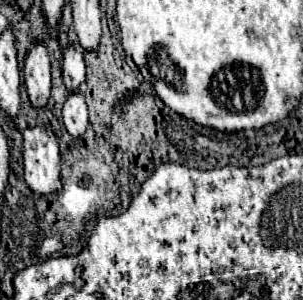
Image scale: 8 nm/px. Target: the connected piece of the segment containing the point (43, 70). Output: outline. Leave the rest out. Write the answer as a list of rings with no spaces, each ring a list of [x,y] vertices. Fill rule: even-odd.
[[[37,42],[25,60],[25,88],[29,94],[29,102],[33,108],[45,108],[51,96],[51,64],[47,56],[47,48]]]

